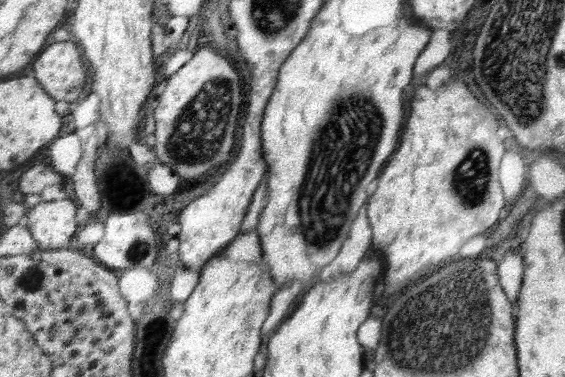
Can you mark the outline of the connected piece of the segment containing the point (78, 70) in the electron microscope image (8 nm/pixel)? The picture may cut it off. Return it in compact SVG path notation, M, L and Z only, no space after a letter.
M72 41L52 43L52 47L48 45L46 53L42 53L31 67L38 81L46 85L50 97L58 97L58 101L62 99L72 106L76 104L86 85L88 67L80 59L78 47Z

